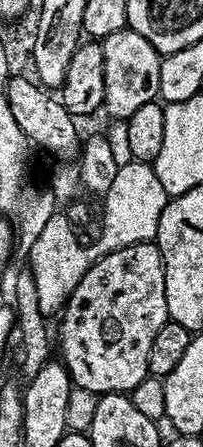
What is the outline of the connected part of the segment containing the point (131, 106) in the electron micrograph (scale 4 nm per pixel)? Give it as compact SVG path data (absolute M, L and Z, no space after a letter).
M129 28L116 32L115 34L109 34L106 39L101 43L102 51L104 52L104 72L106 73L106 101L104 103L105 113L110 113L109 116L114 120L125 120L132 116L132 112L136 112L136 108L140 108L140 104L148 104L149 102L155 101L158 98L158 89L160 88L160 64L162 58L160 57L158 50L152 48L152 44L148 44L148 40L144 40L144 36L140 36Z

